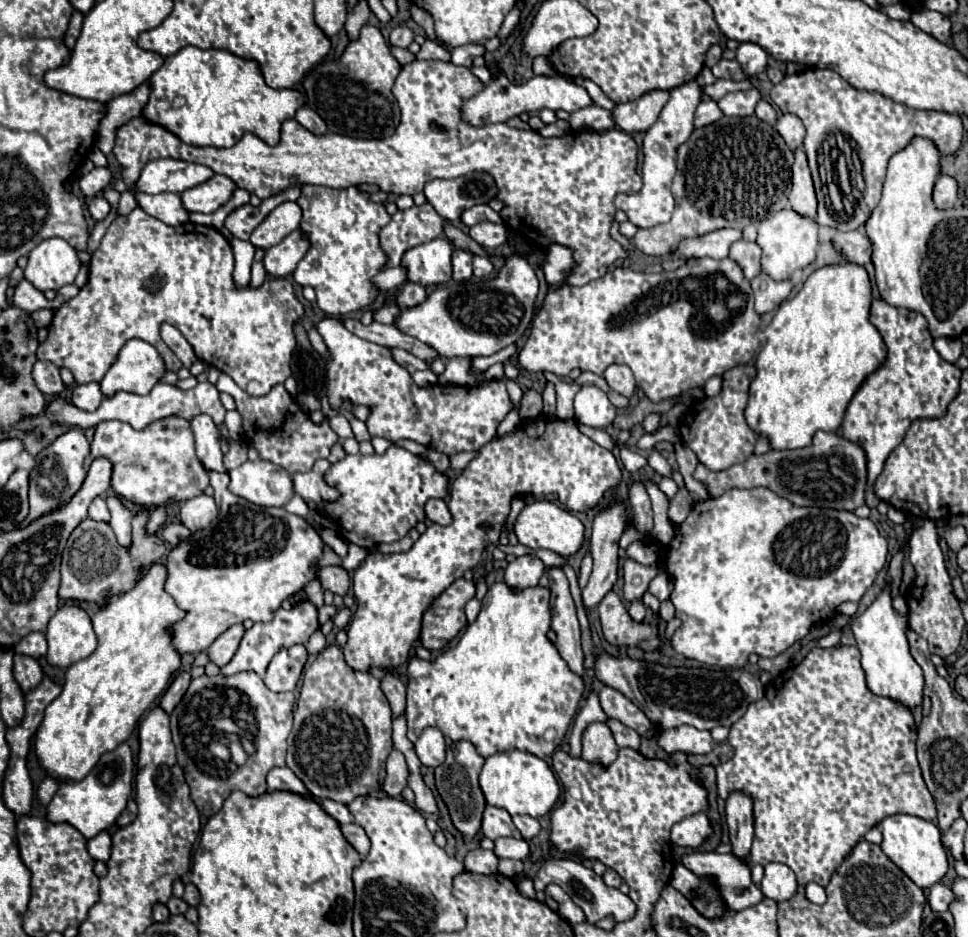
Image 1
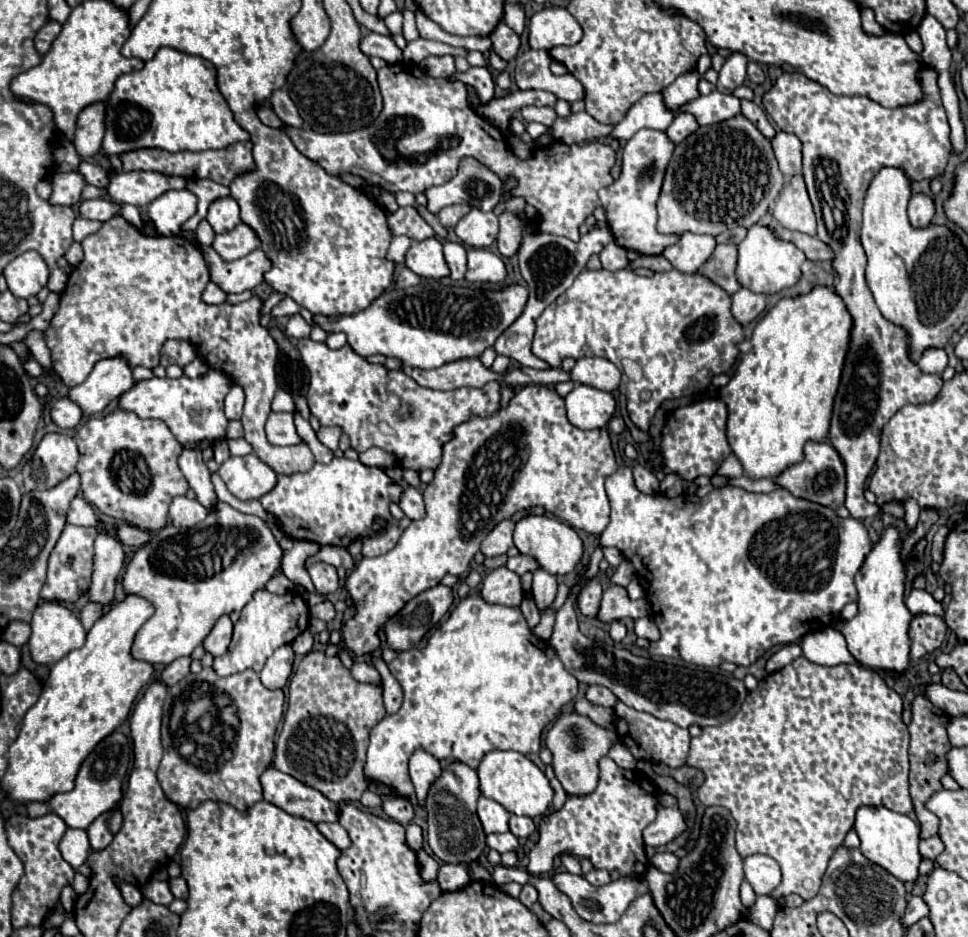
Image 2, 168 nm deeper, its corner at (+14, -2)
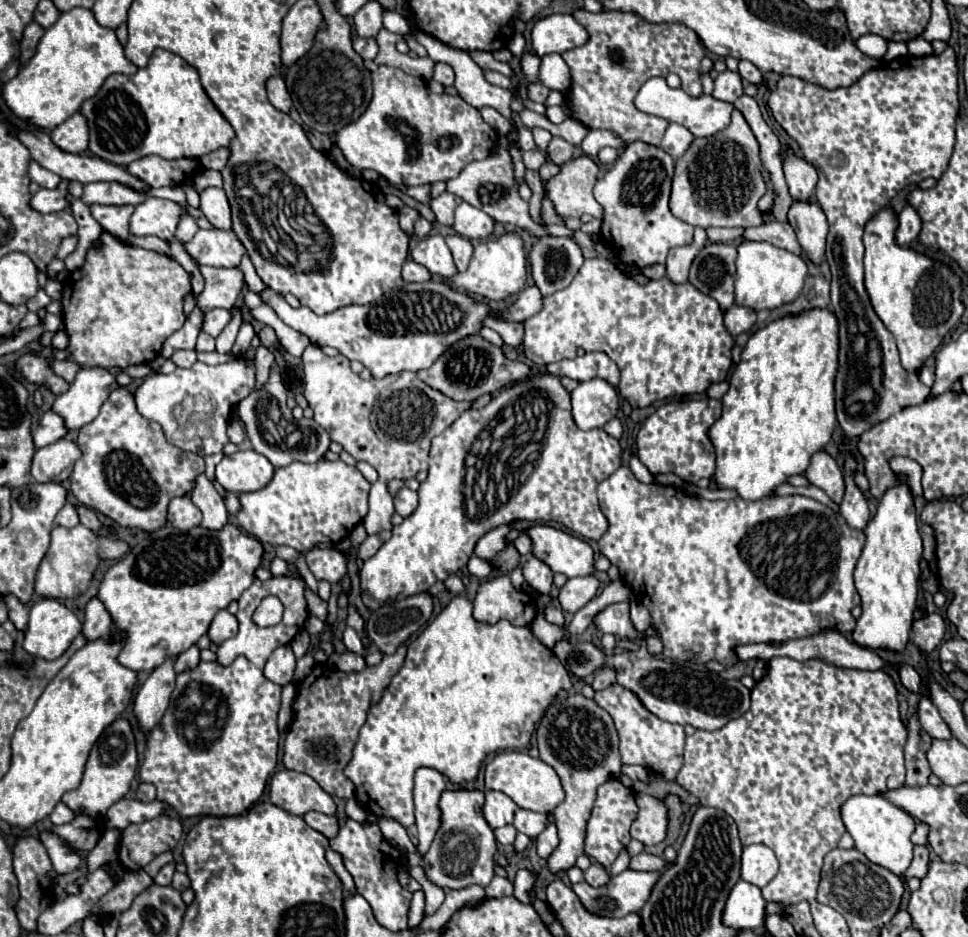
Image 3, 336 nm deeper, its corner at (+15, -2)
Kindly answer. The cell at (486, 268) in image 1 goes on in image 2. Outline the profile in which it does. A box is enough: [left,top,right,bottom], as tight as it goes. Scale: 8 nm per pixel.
[465,249,505,283]

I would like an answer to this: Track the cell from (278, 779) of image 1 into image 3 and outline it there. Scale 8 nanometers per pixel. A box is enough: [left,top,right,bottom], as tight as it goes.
[270,771,336,815]

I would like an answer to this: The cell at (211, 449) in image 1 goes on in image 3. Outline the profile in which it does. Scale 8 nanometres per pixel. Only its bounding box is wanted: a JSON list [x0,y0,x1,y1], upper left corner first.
[192,475,228,531]

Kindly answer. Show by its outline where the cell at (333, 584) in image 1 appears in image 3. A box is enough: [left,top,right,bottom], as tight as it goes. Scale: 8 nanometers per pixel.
[306,547,348,583]

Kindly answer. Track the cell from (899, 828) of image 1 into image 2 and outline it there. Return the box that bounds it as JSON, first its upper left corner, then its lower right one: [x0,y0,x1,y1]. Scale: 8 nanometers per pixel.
[855,807,923,883]

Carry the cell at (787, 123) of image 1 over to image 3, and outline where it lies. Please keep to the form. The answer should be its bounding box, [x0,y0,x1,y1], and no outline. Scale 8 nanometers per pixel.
[784,149,818,201]

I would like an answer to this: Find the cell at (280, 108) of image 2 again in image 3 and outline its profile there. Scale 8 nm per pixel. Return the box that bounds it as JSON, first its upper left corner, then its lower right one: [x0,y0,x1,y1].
[266,77,292,113]

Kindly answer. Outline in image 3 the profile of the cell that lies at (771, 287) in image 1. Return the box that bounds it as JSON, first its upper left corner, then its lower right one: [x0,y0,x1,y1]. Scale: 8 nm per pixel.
[724,305,756,337]

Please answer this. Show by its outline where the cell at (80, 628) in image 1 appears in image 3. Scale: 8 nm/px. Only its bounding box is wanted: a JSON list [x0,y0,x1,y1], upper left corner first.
[24,599,80,659]

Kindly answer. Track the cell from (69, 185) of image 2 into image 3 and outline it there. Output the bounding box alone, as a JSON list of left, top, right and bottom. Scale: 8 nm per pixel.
[30,181,68,213]

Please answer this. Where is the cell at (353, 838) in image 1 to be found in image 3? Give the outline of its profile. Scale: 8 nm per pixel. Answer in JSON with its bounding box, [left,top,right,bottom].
[304,811,338,839]

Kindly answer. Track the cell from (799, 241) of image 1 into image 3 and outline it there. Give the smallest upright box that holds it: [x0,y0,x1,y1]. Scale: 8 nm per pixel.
[734,241,808,311]

